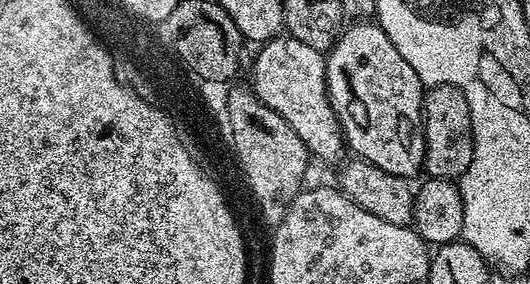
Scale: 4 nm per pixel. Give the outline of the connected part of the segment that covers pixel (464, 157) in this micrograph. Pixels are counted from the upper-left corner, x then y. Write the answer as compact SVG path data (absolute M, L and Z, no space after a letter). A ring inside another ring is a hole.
M433 84L423 93L423 133L425 158L423 172L433 180L458 181L473 167L473 122L465 94L452 84Z

